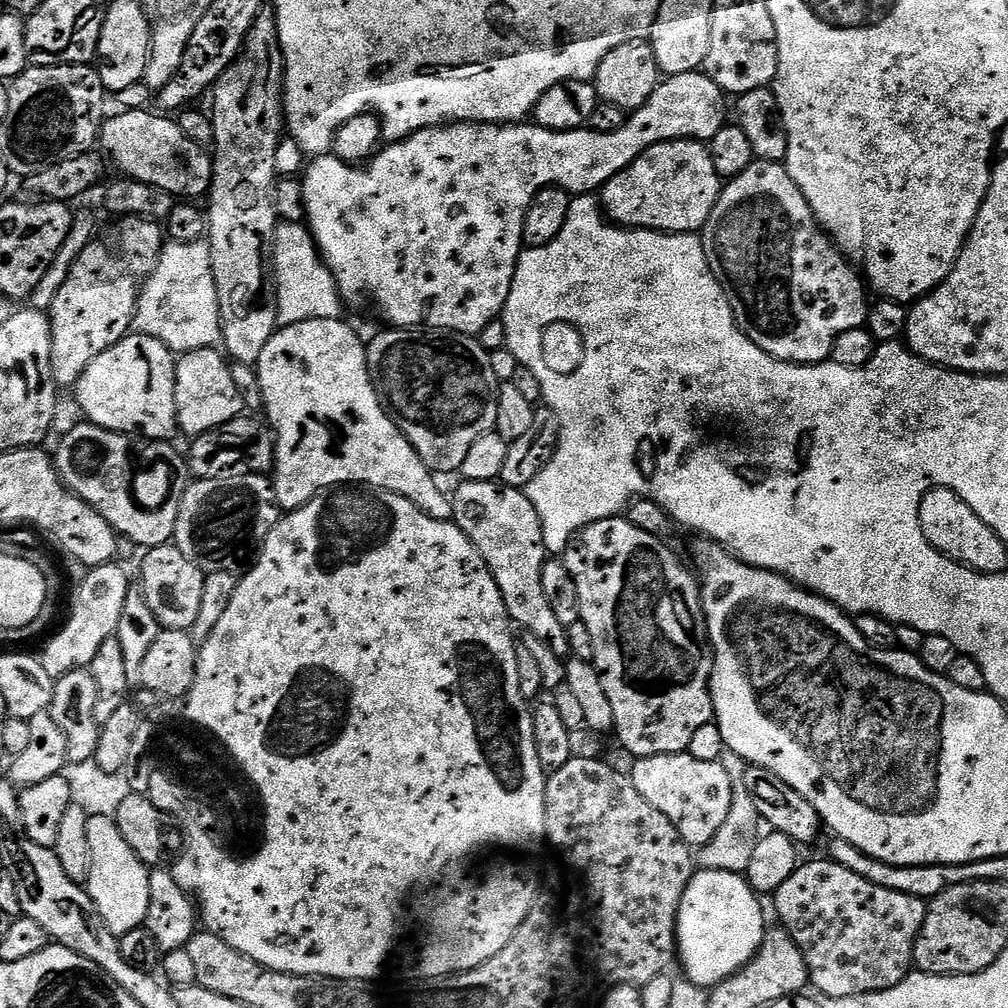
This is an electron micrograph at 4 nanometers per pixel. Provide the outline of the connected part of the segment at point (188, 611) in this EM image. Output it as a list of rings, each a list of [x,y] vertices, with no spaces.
[[[172,542],[149,548],[143,555],[138,584],[146,594],[146,602],[150,602],[150,610],[154,610],[154,618],[158,618],[161,629],[189,631],[194,626],[194,618],[198,618],[205,572]]]

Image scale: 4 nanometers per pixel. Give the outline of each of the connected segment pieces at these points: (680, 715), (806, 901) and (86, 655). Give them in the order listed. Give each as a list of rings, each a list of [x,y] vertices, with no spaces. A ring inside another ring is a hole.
[[[613,518],[611,520],[599,520],[590,526],[586,526],[583,530],[576,533],[573,541],[569,544],[566,551],[562,554],[562,559],[566,570],[570,570],[570,574],[574,578],[574,586],[578,586],[578,602],[580,603],[580,623],[586,626],[586,630],[590,630],[590,634],[594,640],[594,654],[591,661],[596,666],[596,673],[602,678],[602,690],[606,690],[606,698],[610,698],[610,706],[614,709],[614,722],[616,727],[614,729],[614,736],[620,739],[620,744],[626,751],[632,755],[632,758],[639,758],[641,756],[657,756],[658,754],[678,754],[679,752],[686,752],[690,746],[690,741],[694,739],[694,734],[702,726],[713,723],[714,713],[712,710],[712,646],[708,643],[708,624],[704,620],[704,600],[700,597],[700,581],[693,569],[680,556],[675,556],[666,545],[660,541],[661,537],[655,532],[647,532],[637,526],[631,524],[626,518]]]
[[[831,858],[801,863],[774,893],[779,923],[789,929],[808,959],[810,980],[824,998],[850,998],[890,990],[914,968],[914,946],[928,904],[878,886]]]
[[[116,562],[103,564],[83,573],[84,581],[77,586],[72,596],[72,613],[64,629],[45,646],[42,653],[46,674],[55,678],[75,668],[88,668],[94,654],[98,654],[98,646],[115,637],[118,618],[122,614],[122,605],[126,603],[130,587],[127,574],[118,565]]]

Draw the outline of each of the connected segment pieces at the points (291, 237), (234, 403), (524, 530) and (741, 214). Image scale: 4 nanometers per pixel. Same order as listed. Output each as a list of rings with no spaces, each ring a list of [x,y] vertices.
[[[281,223],[277,227],[272,266],[276,274],[276,309],[281,325],[303,320],[335,320],[341,315],[342,301],[340,291],[336,289],[336,279],[303,223]]]
[[[215,347],[186,352],[177,359],[174,402],[176,427],[181,433],[185,432],[188,438],[214,430],[245,411],[244,399],[236,395],[232,364],[226,359],[225,353]]]
[[[464,480],[450,496],[452,520],[464,531],[466,538],[482,554],[490,574],[496,579],[502,602],[513,625],[534,634],[554,654],[567,657],[572,651],[568,641],[568,628],[558,622],[550,601],[542,591],[542,566],[549,559],[542,538],[542,522],[538,510],[530,502],[527,491],[510,485],[487,480]]]
[[[753,160],[752,165],[748,167],[746,170],[742,170],[742,174],[738,174],[733,180],[727,181],[720,189],[720,197],[718,198],[718,202],[714,206],[714,210],[710,214],[710,218],[707,222],[704,223],[702,229],[702,239],[704,241],[704,253],[706,254],[706,258],[710,262],[710,270],[716,277],[718,278],[718,282],[724,287],[724,292],[728,295],[728,301],[730,302],[730,306],[732,307],[732,315],[735,316],[737,324],[739,324],[740,329],[747,334],[750,339],[756,345],[759,346],[763,352],[766,354],[770,354],[774,357],[775,360],[784,360],[787,364],[822,364],[825,363],[831,357],[832,347],[834,346],[834,342],[838,338],[838,334],[846,334],[846,330],[854,330],[855,328],[865,327],[866,321],[868,319],[868,310],[870,307],[869,301],[864,301],[864,288],[866,292],[866,284],[862,279],[861,273],[857,271],[855,267],[850,263],[847,256],[844,255],[843,252],[840,251],[839,248],[836,247],[835,243],[830,239],[827,232],[824,231],[823,227],[818,223],[816,216],[810,210],[810,206],[806,202],[806,198],[802,194],[802,190],[798,190],[798,186],[794,182],[794,178],[790,178],[790,174],[788,173],[787,167],[783,163],[777,162],[775,160]]]

